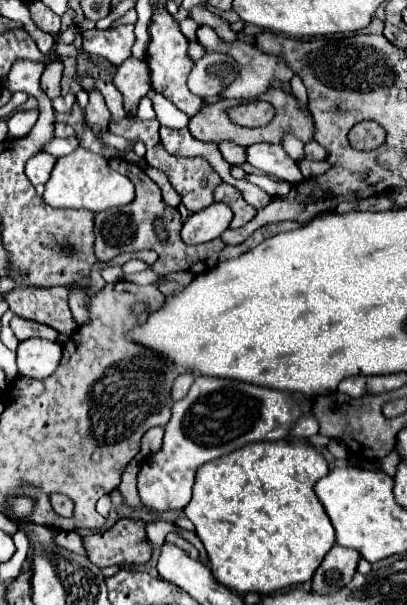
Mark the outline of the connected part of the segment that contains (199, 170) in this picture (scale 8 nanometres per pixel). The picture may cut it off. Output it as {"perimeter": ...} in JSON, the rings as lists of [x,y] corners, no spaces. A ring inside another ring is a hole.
{"perimeter":[[[125,117],[121,123],[111,123],[109,131],[115,133],[115,135],[125,137],[129,141],[133,141],[133,139],[143,141],[145,147],[147,147],[147,165],[167,173],[173,189],[181,195],[181,203],[189,211],[195,213],[195,211],[201,211],[201,209],[205,209],[205,207],[209,207],[213,203],[213,191],[221,183],[221,177],[215,173],[215,169],[203,157],[177,157],[177,155],[167,153],[167,149],[163,147],[163,143],[159,139],[159,133],[157,133],[157,119],[135,121],[133,117]]]}

